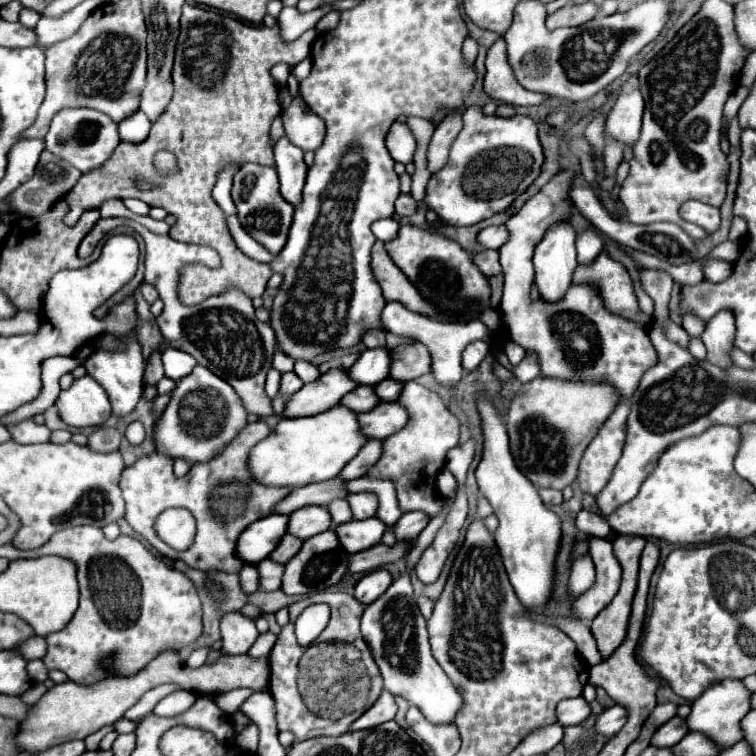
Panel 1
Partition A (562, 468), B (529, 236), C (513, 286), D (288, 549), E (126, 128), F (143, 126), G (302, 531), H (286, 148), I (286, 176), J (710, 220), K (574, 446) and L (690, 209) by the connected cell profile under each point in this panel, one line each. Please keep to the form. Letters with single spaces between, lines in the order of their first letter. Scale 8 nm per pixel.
A K
B C
D
E F
G
H I
J L

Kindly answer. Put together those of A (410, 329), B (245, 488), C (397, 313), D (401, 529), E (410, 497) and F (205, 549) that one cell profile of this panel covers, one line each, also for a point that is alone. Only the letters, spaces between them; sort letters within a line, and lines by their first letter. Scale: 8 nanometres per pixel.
A C
B F
D
E

